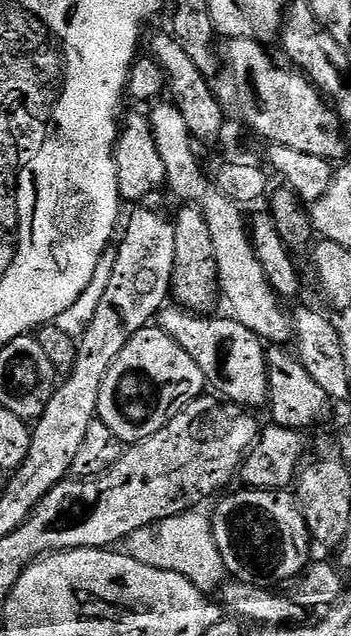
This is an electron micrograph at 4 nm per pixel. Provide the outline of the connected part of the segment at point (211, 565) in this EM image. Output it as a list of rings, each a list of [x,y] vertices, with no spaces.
[[[201,511],[181,513],[157,522],[154,529],[135,531],[127,539],[127,552],[139,563],[183,575],[202,591],[219,588],[221,580],[227,577],[219,547],[215,547],[213,522],[206,514],[204,517]]]

